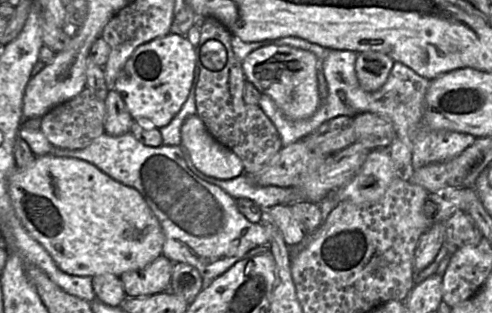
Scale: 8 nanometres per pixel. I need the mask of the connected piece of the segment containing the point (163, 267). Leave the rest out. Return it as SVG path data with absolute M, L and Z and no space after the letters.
M163 254L146 267L123 273L120 278L127 297L146 297L168 289L174 263Z

